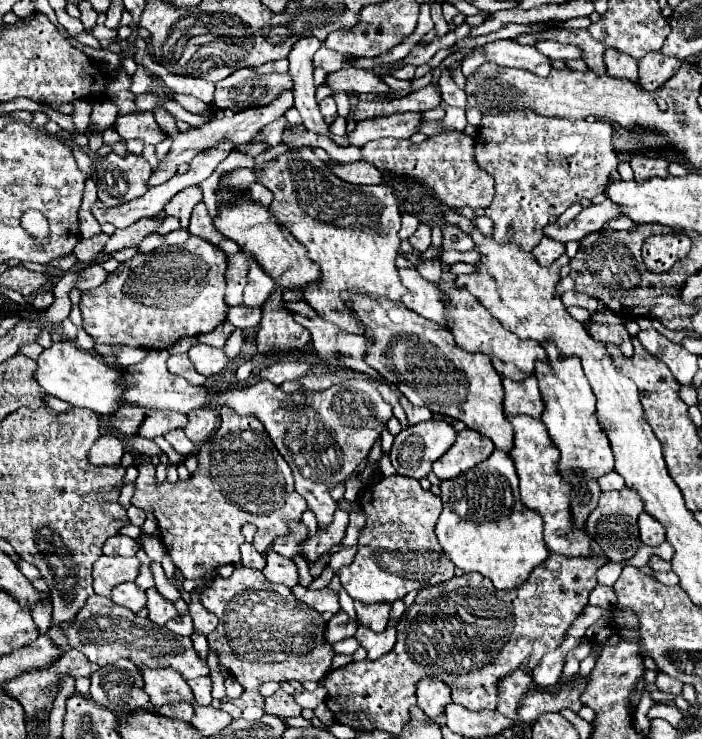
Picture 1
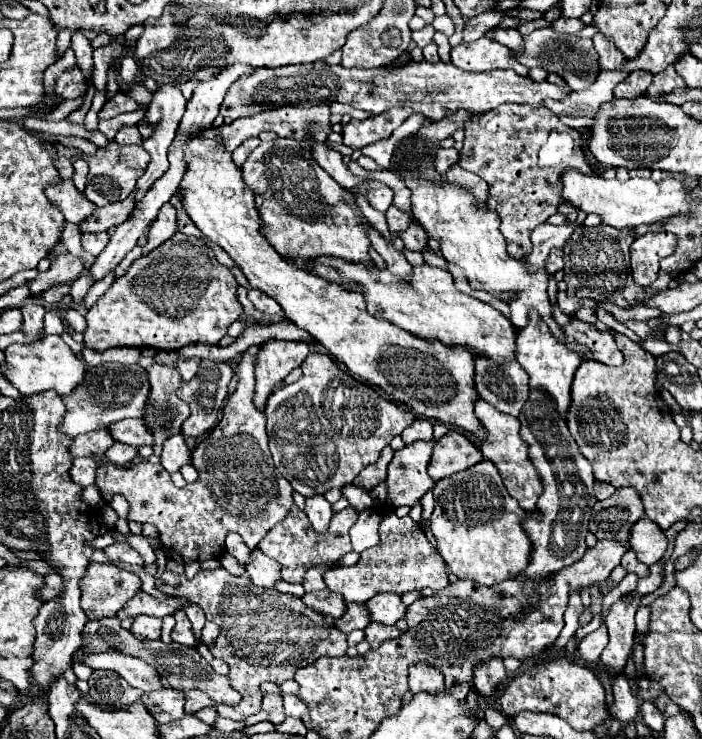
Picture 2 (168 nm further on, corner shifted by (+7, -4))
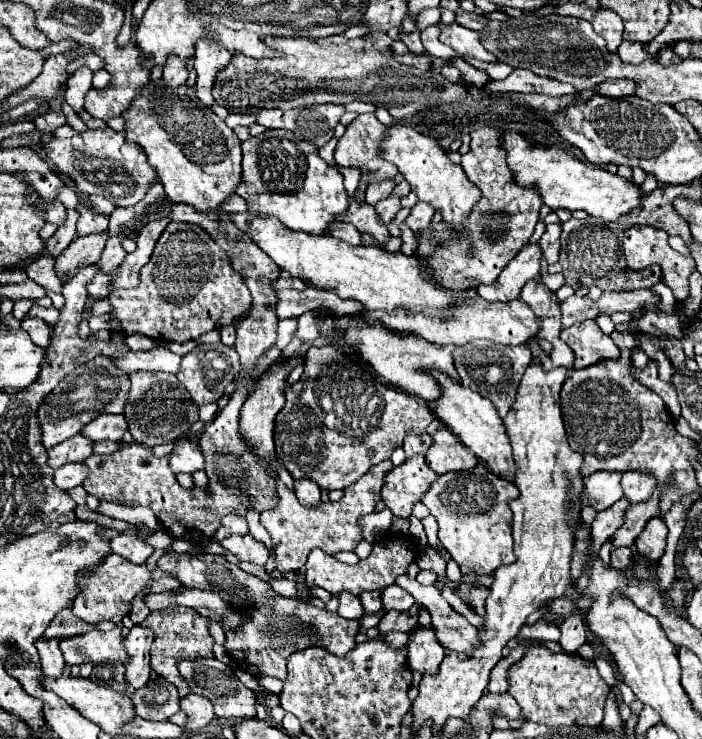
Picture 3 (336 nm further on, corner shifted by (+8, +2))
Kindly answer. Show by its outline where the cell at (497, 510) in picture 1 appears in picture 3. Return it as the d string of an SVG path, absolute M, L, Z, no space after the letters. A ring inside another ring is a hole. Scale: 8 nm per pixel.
M484 464L466 472L448 472L438 476L422 502L438 520L438 538L450 552L452 560L460 564L462 574L494 574L502 564L516 560L512 548L512 510L510 500L518 498L514 482L492 474Z

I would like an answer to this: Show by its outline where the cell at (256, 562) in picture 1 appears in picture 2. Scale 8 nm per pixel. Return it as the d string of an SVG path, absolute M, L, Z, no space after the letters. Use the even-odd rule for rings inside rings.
M231 532L231 534L227 536L227 540L225 540L225 548L227 548L227 552L229 552L229 554L233 554L233 556L237 558L237 562L239 562L239 564L247 564L247 562L249 562L251 550L247 548L247 544L241 540L241 536L239 536L239 534Z

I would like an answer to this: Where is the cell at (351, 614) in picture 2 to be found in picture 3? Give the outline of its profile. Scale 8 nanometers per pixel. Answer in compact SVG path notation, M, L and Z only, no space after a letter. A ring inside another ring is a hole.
M364 592L360 594L360 600L364 604L364 610L370 614L370 612L378 612L382 608L382 602L380 602L380 594L382 592Z

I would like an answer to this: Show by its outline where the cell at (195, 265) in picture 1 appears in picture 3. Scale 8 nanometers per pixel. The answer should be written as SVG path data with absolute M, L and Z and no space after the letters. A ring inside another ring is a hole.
M170 222L164 234L158 238L150 262L140 272L140 284L130 290L114 290L108 300L114 306L112 316L118 316L124 332L140 332L148 338L166 342L198 340L204 332L218 326L236 324L240 316L250 310L250 290L244 282L244 274L232 268L230 256L210 238L204 228L188 222Z

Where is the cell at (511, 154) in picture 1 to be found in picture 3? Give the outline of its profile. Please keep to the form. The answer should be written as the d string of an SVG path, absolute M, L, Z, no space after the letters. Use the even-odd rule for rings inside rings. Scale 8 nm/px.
M484 124L478 126L470 136L470 152L462 156L462 168L466 178L476 184L482 192L480 202L476 202L476 208L472 208L472 214L468 218L468 222L464 224L464 230L452 230L452 226L444 226L444 222L438 224L430 224L426 226L422 232L416 234L418 240L418 248L414 252L416 258L420 258L422 262L422 270L424 270L424 278L428 278L430 282L448 288L448 290L468 290L468 288L476 288L480 284L492 284L502 268L522 250L522 246L528 242L528 238L534 232L536 222L540 220L540 206L542 206L542 198L538 196L536 190L532 188L520 188L512 182L512 172L508 170L506 164L506 152L500 146L500 134L502 128L494 126L494 124Z

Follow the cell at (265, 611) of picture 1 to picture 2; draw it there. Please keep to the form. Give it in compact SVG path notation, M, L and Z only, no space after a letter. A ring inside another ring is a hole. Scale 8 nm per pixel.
M217 568L213 572L201 570L193 580L163 572L161 580L157 580L157 586L159 582L161 592L199 604L207 620L219 626L219 636L209 646L211 654L229 664L229 680L243 696L243 700L235 706L224 707L224 704L219 704L216 709L220 716L245 720L247 716L261 710L261 682L283 684L295 676L297 668L313 664L313 660L319 660L323 656L345 656L347 636L329 624L323 614L305 606L301 598L279 594L277 590L257 588L247 576L233 576L227 570Z

